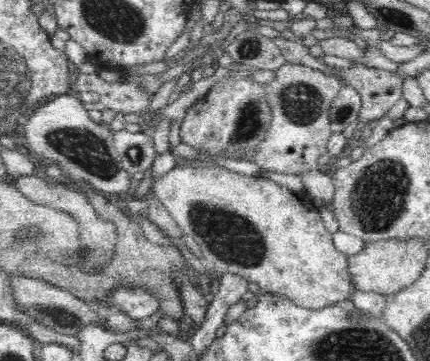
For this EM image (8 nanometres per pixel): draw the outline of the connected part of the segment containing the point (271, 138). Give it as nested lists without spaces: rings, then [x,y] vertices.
[[[283,64],[275,71],[276,78],[264,84],[264,92],[272,110],[270,129],[266,140],[252,155],[226,157],[256,163],[275,177],[279,174],[298,174],[318,169],[318,157],[327,153],[327,144],[333,135],[329,109],[340,93],[341,82],[335,76],[302,66]]]

